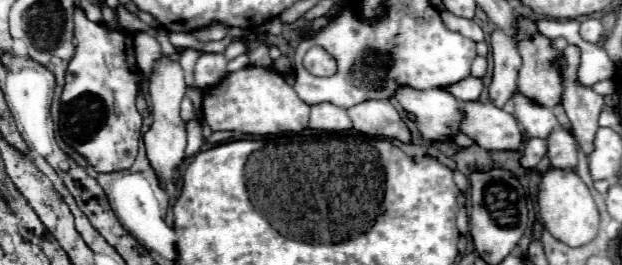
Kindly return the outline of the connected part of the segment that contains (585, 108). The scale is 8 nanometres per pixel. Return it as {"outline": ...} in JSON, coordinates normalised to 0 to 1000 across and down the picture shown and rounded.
{"outline":[[[912,174],[908,196],[908,257],[905,257],[905,317],[908,347],[902,370],[902,392],[915,438],[921,506],[934,551],[934,566],[947,589],[953,574],[953,528],[957,498],[963,491],[963,430],[973,400],[969,362],[957,355],[944,325],[928,317],[928,257],[931,257],[931,174]]]}

